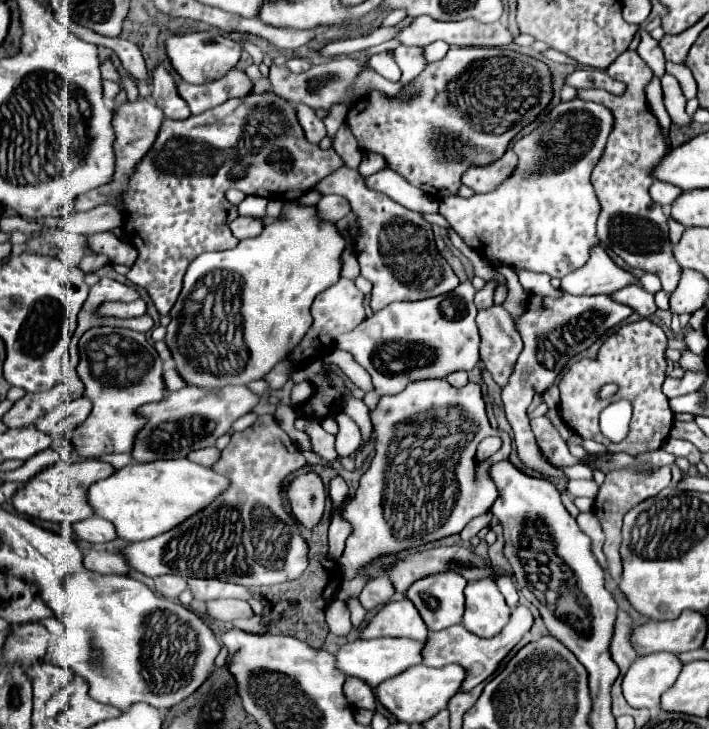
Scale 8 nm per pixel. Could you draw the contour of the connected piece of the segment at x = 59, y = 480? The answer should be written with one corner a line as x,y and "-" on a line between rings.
83,460
79,464
65,464
59,462
55,466
45,468
35,478
31,478
23,490
15,492
11,502
19,514
39,518
39,520
51,520
51,522
67,522
75,524
81,520
87,520
93,516
93,508
87,500
87,490
97,480
105,480
115,472
115,468
101,460

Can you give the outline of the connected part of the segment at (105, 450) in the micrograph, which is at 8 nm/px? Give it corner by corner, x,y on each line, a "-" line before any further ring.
117,326
89,328
79,340
79,358
81,360
79,360
77,372
85,384
85,396
93,402
93,410
91,410
89,418
83,422
83,426
77,426
69,434
73,450
83,458
101,458
101,456
113,454
113,452
131,452
135,434
145,424
145,418
137,416
135,410
147,402
157,402
159,398
165,398
169,394
163,384
161,358
157,356
155,348
147,342
143,332
135,332
129,328
117,328

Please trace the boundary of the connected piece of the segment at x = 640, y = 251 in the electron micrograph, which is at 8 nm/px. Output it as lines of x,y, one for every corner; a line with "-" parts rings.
627,50
625,54
621,54
606,71
615,80
625,82
627,90
623,96
613,96
607,90
579,90
579,98
595,100
607,106
615,118
613,138
609,138
607,148
591,176
593,188
601,202
597,238
617,256
621,256
631,268
657,274
661,278
663,290
671,294
679,284
681,266
675,262
673,256
667,216
663,208
657,206
649,196
649,186
655,180
651,176
651,170
655,170
659,158
663,158
665,154
661,126
657,118
649,112
649,104
645,98
645,86
653,78
653,72
635,50

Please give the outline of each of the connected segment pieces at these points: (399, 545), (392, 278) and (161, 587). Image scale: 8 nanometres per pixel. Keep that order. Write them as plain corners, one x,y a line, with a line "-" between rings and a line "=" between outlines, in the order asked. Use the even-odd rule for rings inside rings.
447,380
411,382
401,394
383,396
377,408
371,412
371,420
375,426
373,434
377,438
377,454
373,456
369,470
361,476
359,490
343,510
343,518
353,528
345,544
345,552
337,560
345,580
355,578
361,568
369,566
381,556
395,556
401,550
459,534
469,520
485,514
493,506
497,498
497,486
495,482
491,482
489,468
495,462
507,460
511,454
509,434
491,428
485,414
481,388
471,382
463,388
453,388
-
487,436
503,438
503,448
485,462
477,462
475,450
=
341,166
319,186
315,186
321,196
337,194
349,200
353,214
357,216
359,236
355,240
355,252
361,266
361,274
371,280
371,310
377,312
395,300
423,300
439,294
447,294
457,288
459,280
447,260
439,254
433,238
431,224
419,214
413,212
389,196
367,188
365,178
347,166
=
163,576
163,578
155,578
155,592
165,596
165,598
179,598
179,594
187,588
185,578
179,576

